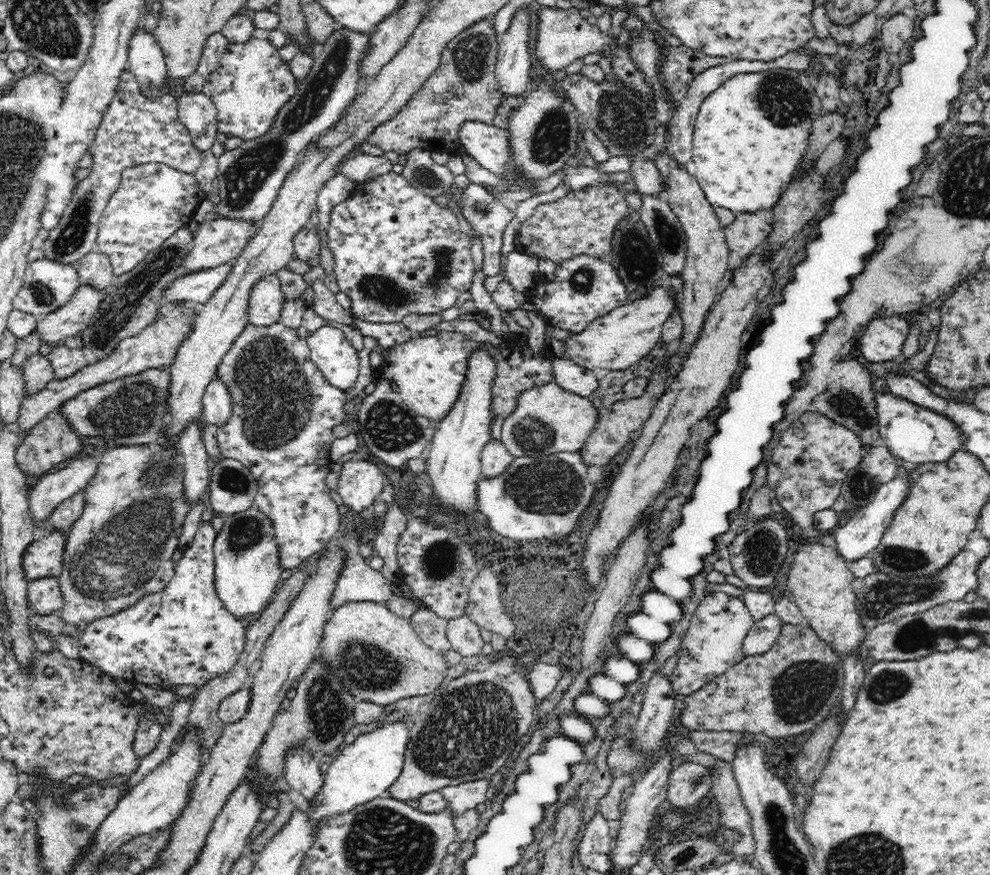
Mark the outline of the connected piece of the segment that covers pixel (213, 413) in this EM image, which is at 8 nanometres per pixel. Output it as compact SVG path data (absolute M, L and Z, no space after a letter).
M216 376L208 384L203 396L203 422L206 425L224 426L233 412L233 404L226 385Z

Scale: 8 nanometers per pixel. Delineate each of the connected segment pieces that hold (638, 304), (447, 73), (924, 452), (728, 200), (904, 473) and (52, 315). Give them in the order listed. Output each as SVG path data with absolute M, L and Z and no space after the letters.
M655 284L644 298L627 302L608 314L590 321L582 332L572 334L564 342L566 346L564 358L570 358L574 364L593 371L596 368L624 370L636 365L656 346L661 337L662 325L674 308L672 292Z
M493 16L462 30L446 44L439 67L426 79L422 88L393 120L379 127L365 142L384 152L394 151L399 155L415 149L465 154L459 139L462 126L470 121L493 125L505 96L498 88L495 75L498 47Z
M875 393L876 412L878 413L879 436L886 442L886 447L896 458L907 460L908 462L918 463L938 463L948 460L959 449L963 449L962 428L950 419L950 416L942 415L932 409L922 407L908 399L898 399L890 393Z
M766 69L757 73L738 73L726 79L702 101L691 149L695 178L702 184L706 199L713 206L724 206L738 213L773 208L786 185L796 176L808 147L812 124L820 117L822 104L804 71Z
M900 470L890 482L883 484L876 492L873 499L866 505L858 509L841 527L835 532L832 540L838 554L844 557L846 562L855 561L859 558L869 556L870 553L880 544L882 535L888 525L892 522L894 512L902 506L910 490L910 470Z
M81 284L64 306L38 318L35 330L42 344L58 346L67 336L74 337L82 332L90 324L104 296L102 289Z

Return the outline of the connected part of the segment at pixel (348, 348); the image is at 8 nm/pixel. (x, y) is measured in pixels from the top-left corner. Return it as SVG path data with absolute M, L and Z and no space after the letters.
M325 324L314 332L308 331L305 340L311 359L333 388L345 392L355 386L360 366L358 351L342 330Z

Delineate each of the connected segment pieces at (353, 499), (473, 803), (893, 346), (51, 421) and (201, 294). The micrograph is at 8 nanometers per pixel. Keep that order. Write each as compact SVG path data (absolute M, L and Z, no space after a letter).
M353 458L342 463L337 492L356 512L365 511L386 485L384 473L370 461Z
M488 778L466 781L457 785L445 786L439 791L447 803L447 808L456 817L488 801L486 791L489 788L489 781Z
M906 316L872 319L859 339L861 355L869 362L886 362L900 356L910 324Z
M56 414L54 418L43 418L38 421L38 426L34 425L20 441L15 450L15 462L23 474L28 476L40 476L46 470L58 466L60 462L66 462L66 458L74 458L76 454L84 452L84 444L80 436L74 431L66 416Z
M223 263L214 268L184 273L176 277L163 292L164 302L191 300L192 303L199 303L202 306L226 280L232 267L232 263Z

